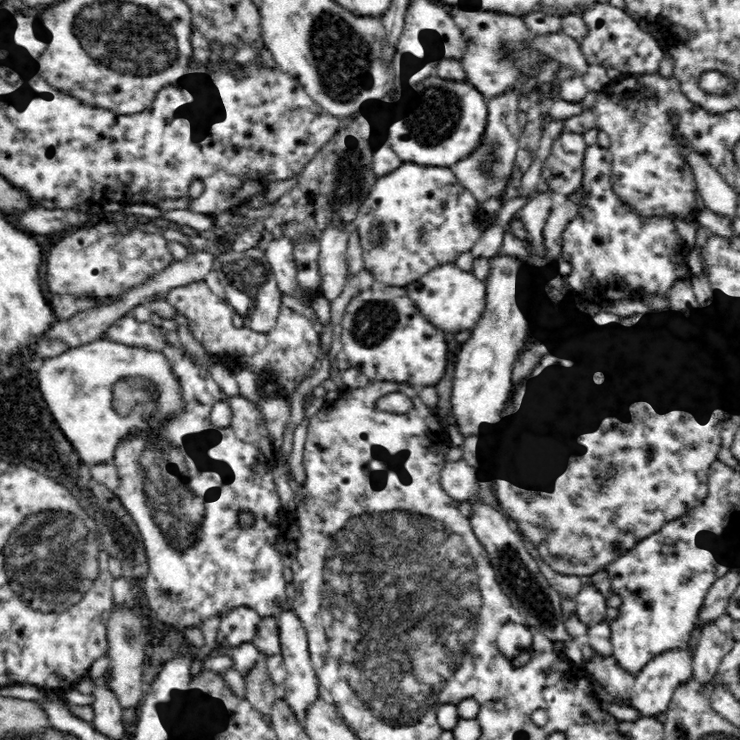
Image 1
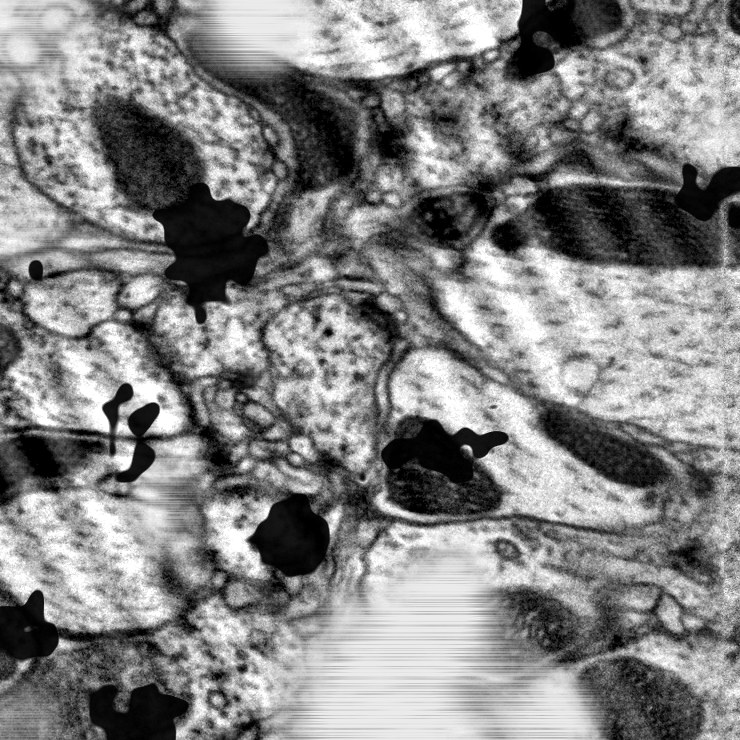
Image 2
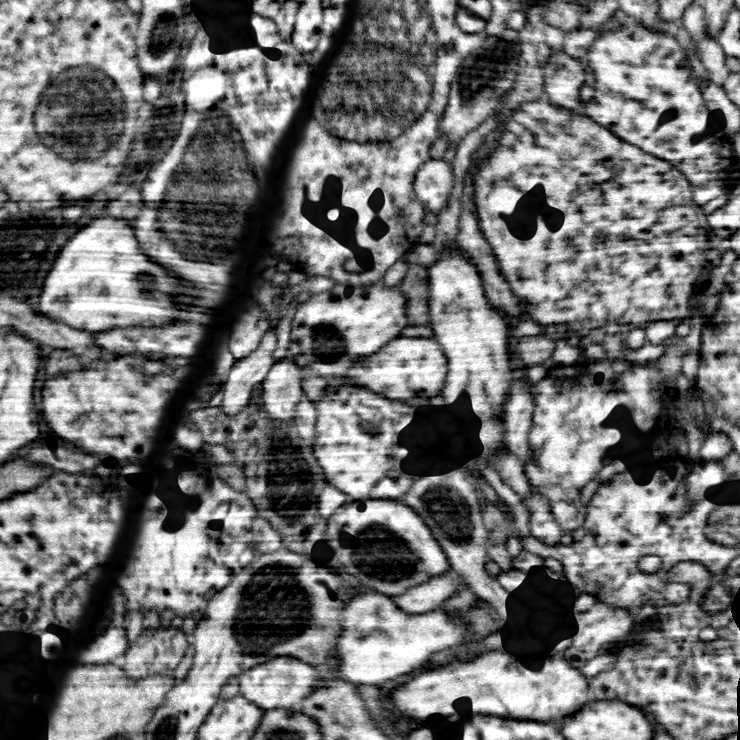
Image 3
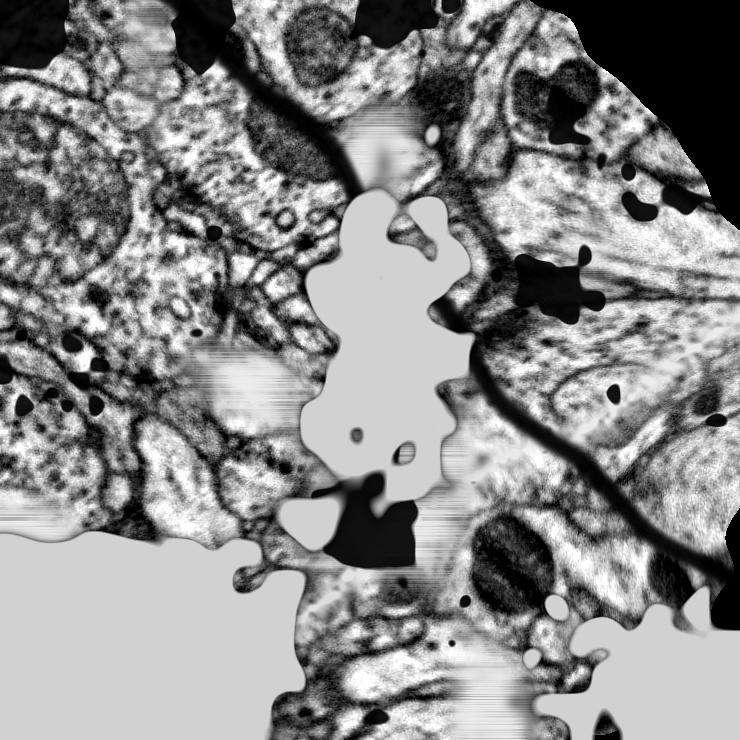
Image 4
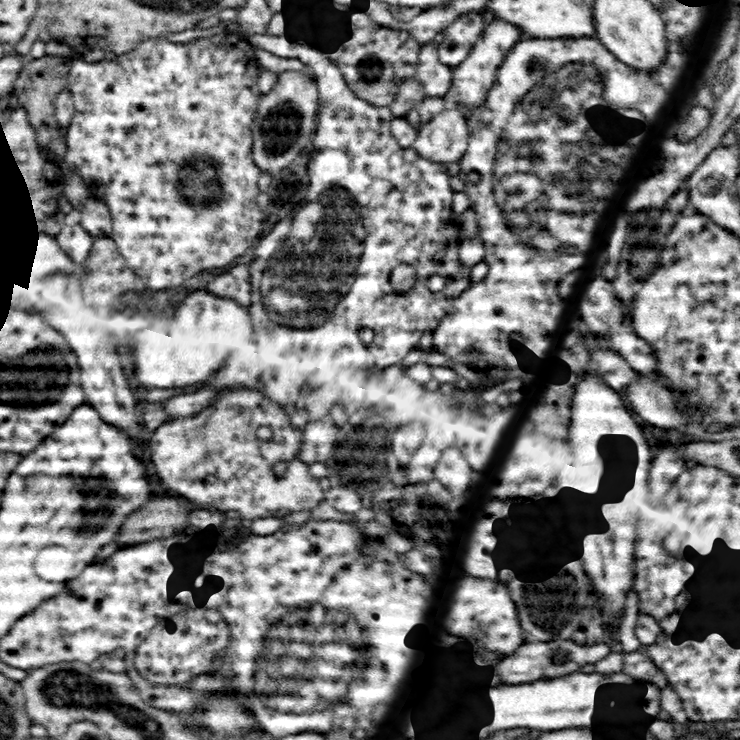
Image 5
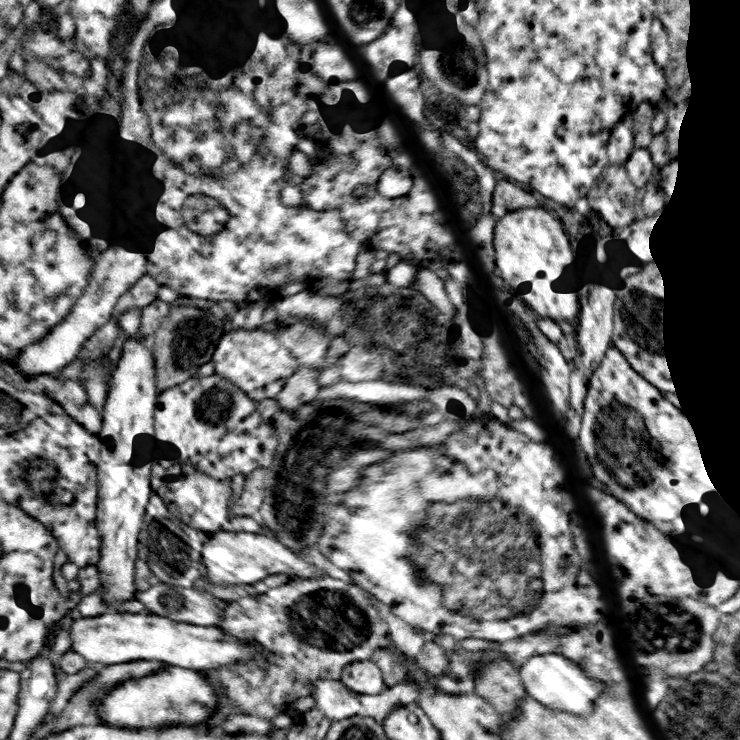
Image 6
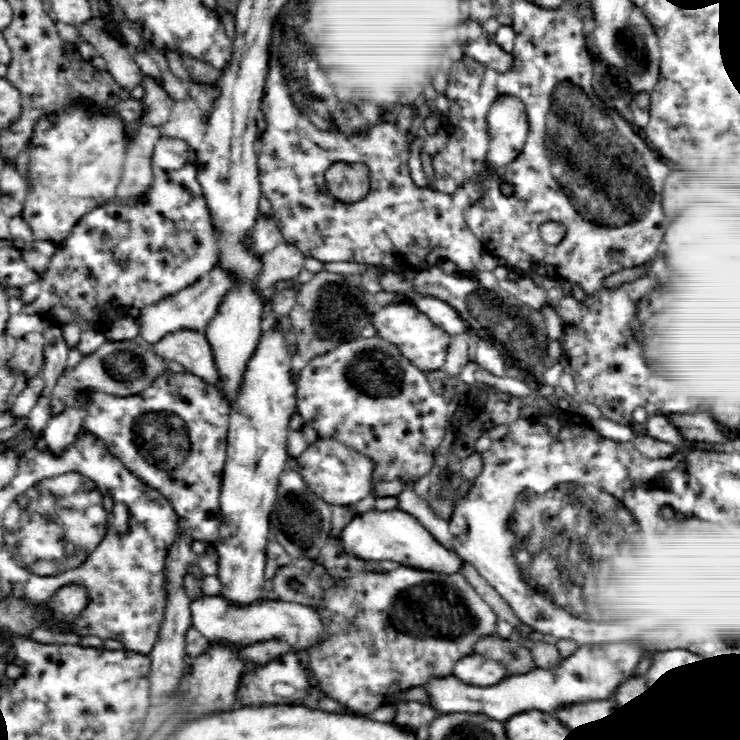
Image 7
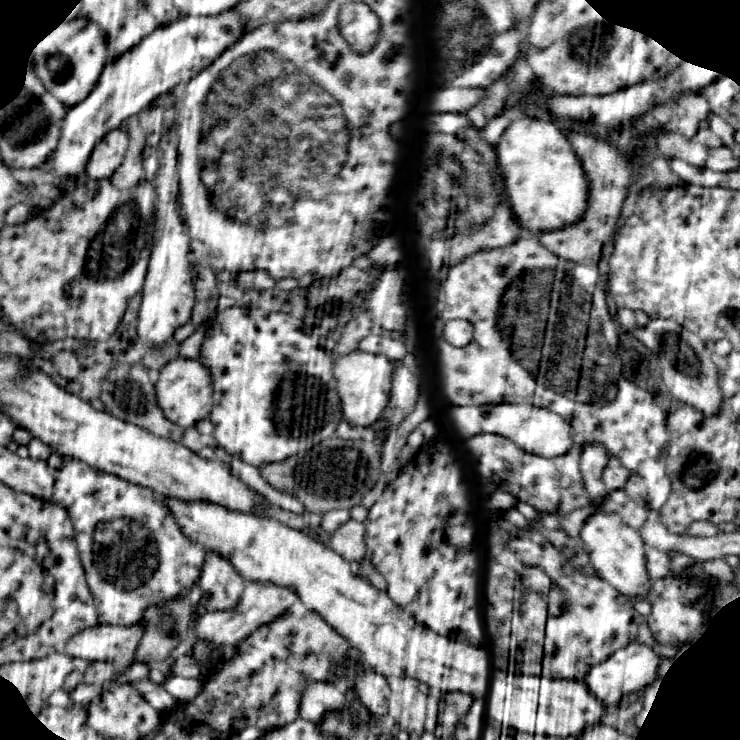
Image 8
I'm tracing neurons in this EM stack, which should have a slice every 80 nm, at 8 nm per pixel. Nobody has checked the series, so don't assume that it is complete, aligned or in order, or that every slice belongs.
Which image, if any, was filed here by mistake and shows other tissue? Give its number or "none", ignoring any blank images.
2

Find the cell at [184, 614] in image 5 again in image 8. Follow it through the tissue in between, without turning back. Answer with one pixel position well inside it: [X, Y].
[359, 24]

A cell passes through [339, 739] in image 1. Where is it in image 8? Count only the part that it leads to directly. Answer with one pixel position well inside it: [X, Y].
[618, 551]

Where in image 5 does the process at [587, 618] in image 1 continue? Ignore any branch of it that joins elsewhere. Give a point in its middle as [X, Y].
[712, 193]

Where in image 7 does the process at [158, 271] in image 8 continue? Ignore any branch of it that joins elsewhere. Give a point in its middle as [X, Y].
[392, 535]

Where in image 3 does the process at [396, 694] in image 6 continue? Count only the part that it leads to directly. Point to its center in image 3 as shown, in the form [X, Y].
[385, 643]

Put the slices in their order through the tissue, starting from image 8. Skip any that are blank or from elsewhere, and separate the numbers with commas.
8, 7, 6, 5, 4, 3, 1

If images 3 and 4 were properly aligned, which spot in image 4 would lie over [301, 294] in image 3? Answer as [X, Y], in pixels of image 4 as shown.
[240, 342]

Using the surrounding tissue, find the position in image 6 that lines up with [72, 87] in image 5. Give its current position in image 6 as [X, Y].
[648, 1]

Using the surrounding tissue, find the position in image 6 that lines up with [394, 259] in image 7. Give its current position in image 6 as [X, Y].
[253, 291]

